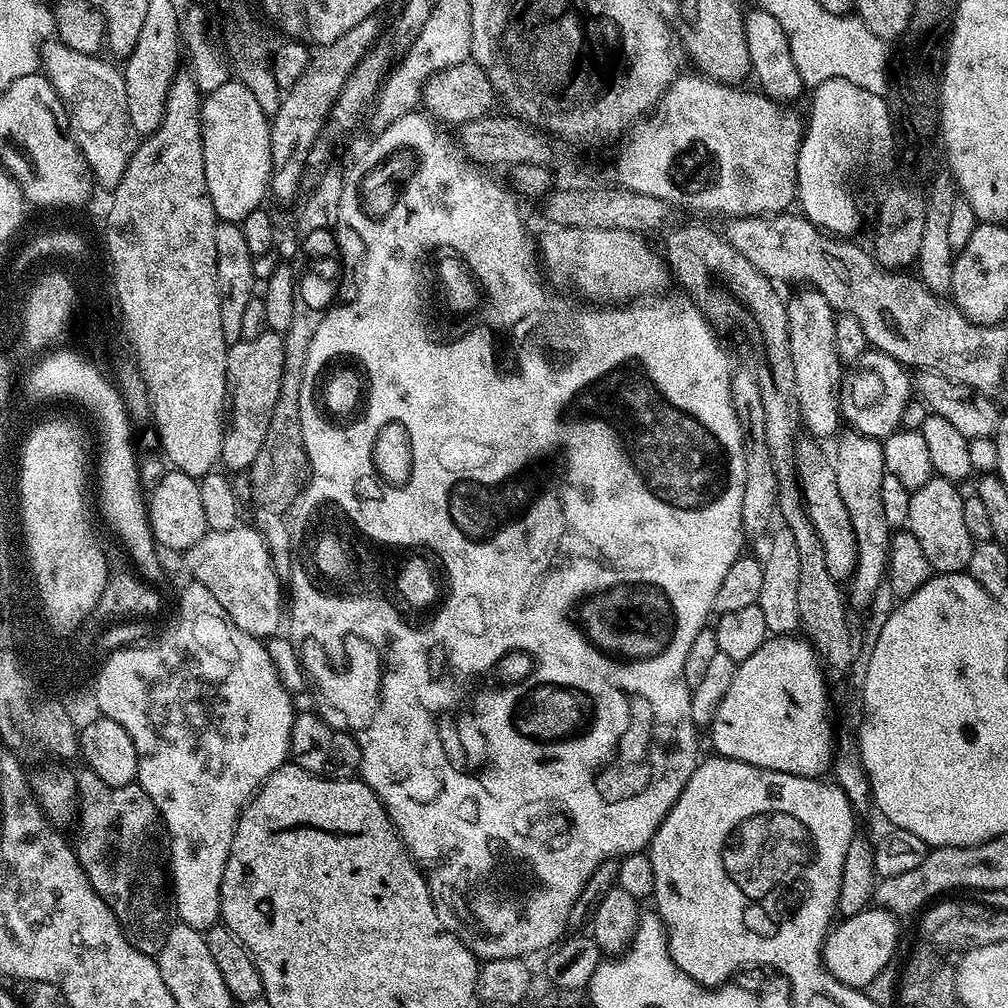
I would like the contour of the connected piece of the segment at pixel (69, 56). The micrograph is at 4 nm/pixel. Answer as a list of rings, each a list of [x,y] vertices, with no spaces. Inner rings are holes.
[[[52,38],[39,52],[42,74],[54,86],[58,98],[68,115],[68,130],[84,155],[88,171],[97,185],[105,190],[116,187],[126,174],[130,158],[134,154],[138,137],[130,122],[130,110],[126,110],[126,82],[124,73],[99,55],[91,56],[78,50],[70,50],[61,40]]]

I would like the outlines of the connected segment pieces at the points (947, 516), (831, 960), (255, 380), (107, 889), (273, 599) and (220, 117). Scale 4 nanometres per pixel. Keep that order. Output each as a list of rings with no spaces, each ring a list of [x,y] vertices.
[[[933,475],[926,486],[912,493],[910,514],[906,525],[907,531],[918,538],[926,559],[930,561],[933,573],[962,572],[967,569],[974,543],[970,530],[966,530],[966,521],[962,515],[964,496],[957,485],[950,480]]]
[[[869,906],[858,914],[843,917],[839,922],[841,924],[837,923],[822,940],[824,969],[838,978],[838,982],[864,990],[892,957],[897,955],[896,939],[900,936],[897,917],[885,908]]]
[[[266,331],[258,338],[240,340],[228,346],[228,379],[230,381],[230,407],[226,412],[226,427],[222,438],[219,463],[225,469],[247,470],[252,467],[262,442],[266,442],[266,429],[270,427],[270,418],[274,415],[274,405],[278,402],[278,390],[282,390],[282,366],[284,365],[284,337],[279,332]]]
[[[81,767],[75,773],[76,799],[78,801],[78,825],[80,841],[75,841],[76,856],[88,875],[90,886],[108,904],[116,916],[124,936],[142,954],[159,957],[162,946],[166,946],[166,934],[170,934],[174,923],[174,897],[170,875],[170,841],[160,818],[160,811],[154,806],[150,794],[142,790],[139,783],[126,786],[106,786],[98,774],[88,767]]]
[[[242,524],[228,531],[208,531],[203,538],[183,553],[185,566],[192,571],[192,578],[200,583],[217,599],[218,604],[231,616],[236,625],[242,627],[251,636],[265,638],[272,635],[284,622],[284,588],[274,570],[273,557],[268,544],[255,527]]]
[[[229,78],[224,85],[203,97],[200,105],[202,122],[202,158],[206,170],[206,190],[217,217],[229,224],[239,224],[255,208],[265,203],[264,195],[270,192],[272,162],[270,152],[270,117],[262,112],[258,100],[237,78]]]

